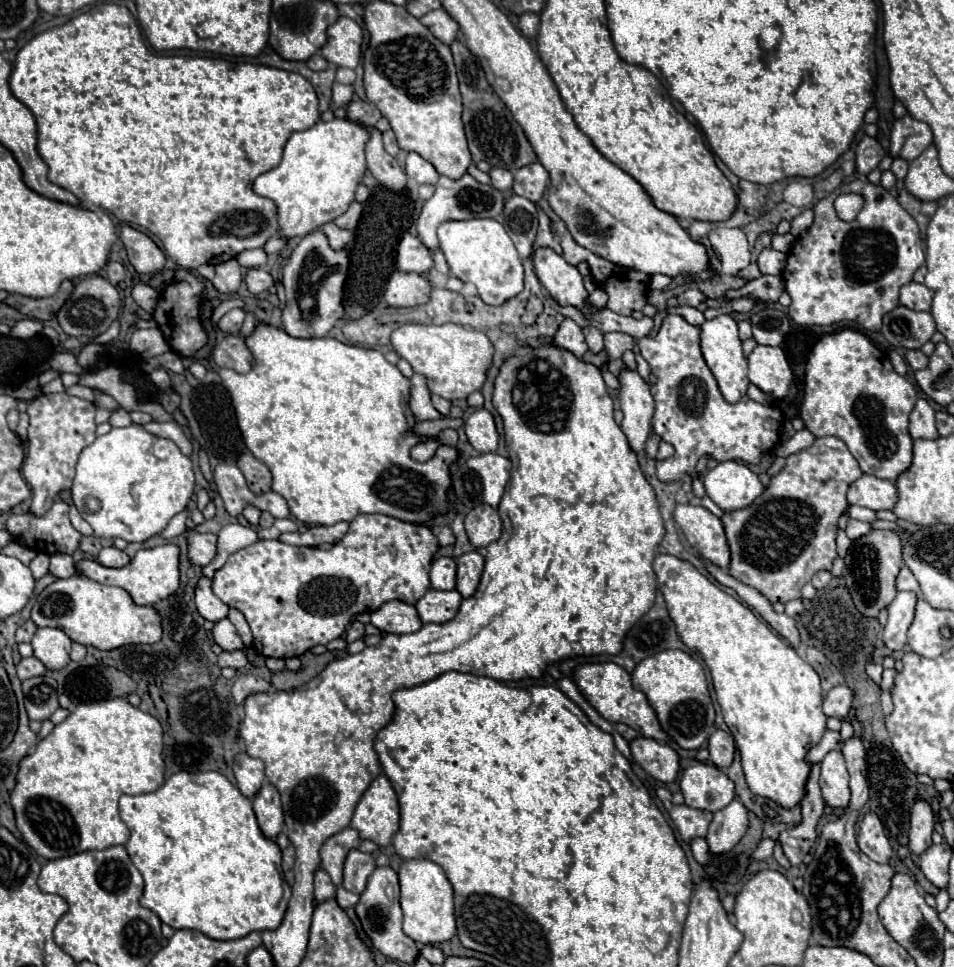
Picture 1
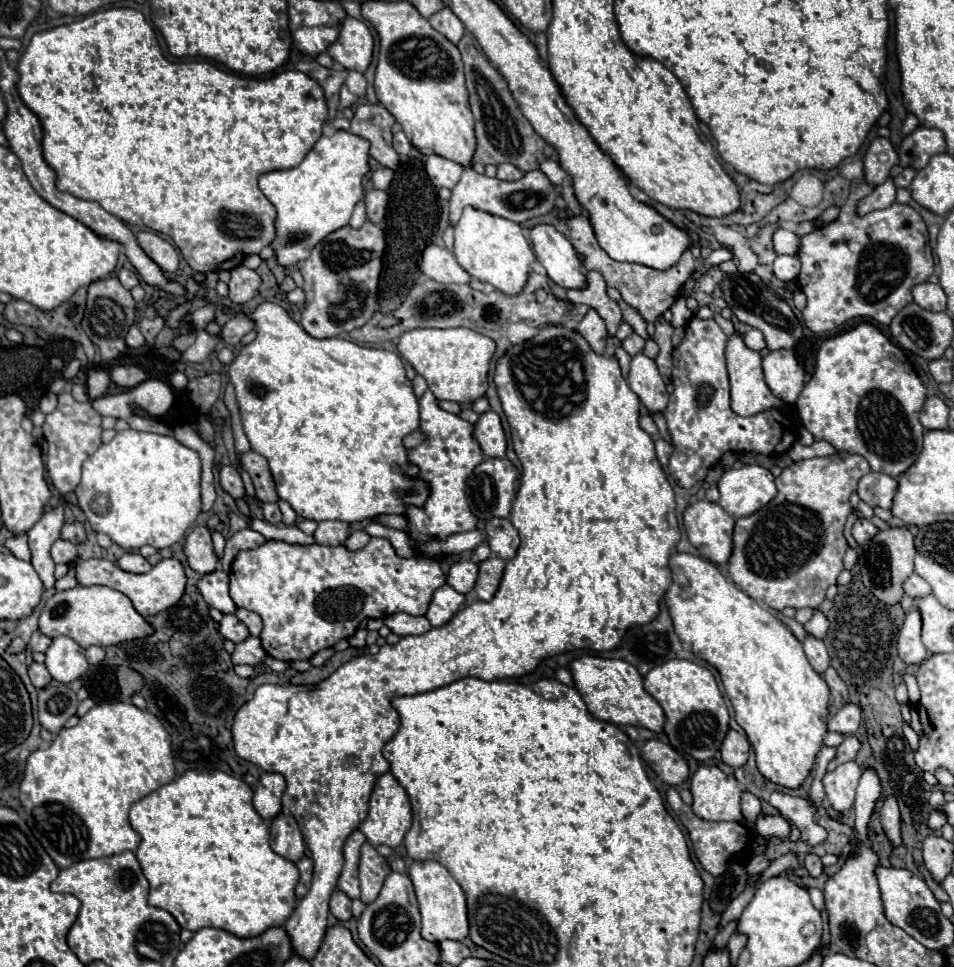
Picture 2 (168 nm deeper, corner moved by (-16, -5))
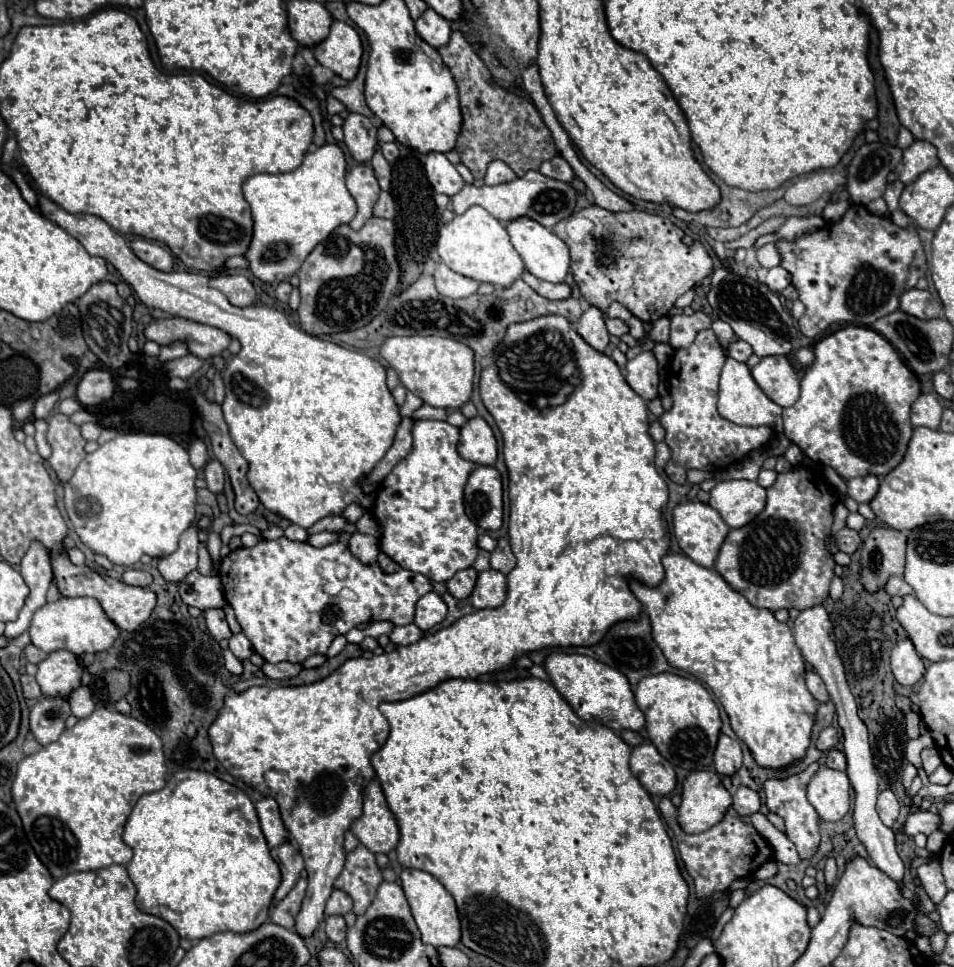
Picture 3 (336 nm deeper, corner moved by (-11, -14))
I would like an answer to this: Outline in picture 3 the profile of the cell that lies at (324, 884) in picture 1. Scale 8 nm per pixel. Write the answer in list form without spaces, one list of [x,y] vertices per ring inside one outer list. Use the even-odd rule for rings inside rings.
[[[331,915],[331,917],[325,917],[325,925],[327,925],[327,937],[335,943],[343,941],[345,935],[347,935],[347,923],[341,915]]]

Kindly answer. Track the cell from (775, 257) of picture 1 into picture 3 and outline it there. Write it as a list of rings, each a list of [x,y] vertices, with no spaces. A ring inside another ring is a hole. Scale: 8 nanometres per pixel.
[[[773,267],[773,269],[769,269],[765,283],[771,291],[783,291],[791,283],[791,275],[783,267]]]

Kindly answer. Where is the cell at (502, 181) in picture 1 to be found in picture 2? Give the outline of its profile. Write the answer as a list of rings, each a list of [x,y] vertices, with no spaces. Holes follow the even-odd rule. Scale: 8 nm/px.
[[[498,164],[498,174],[496,174],[496,178],[500,178],[500,180],[516,180],[516,178],[522,178],[522,170],[518,170],[514,164]]]

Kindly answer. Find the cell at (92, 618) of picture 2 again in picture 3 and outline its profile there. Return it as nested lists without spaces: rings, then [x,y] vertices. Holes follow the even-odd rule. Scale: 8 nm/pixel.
[[[61,597],[55,603],[45,603],[41,609],[35,611],[31,627],[29,627],[31,643],[45,653],[67,649],[75,655],[81,653],[101,653],[111,647],[111,643],[119,637],[119,627],[103,615],[103,607],[99,607],[97,599],[91,597]]]

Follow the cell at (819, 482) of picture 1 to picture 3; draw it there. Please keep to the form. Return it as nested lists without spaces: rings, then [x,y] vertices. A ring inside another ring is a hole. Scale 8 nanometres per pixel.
[[[793,467],[787,473],[779,473],[777,481],[767,489],[765,509],[745,527],[729,531],[717,555],[715,571],[753,607],[769,609],[775,613],[777,609],[795,607],[803,611],[807,607],[821,605],[827,599],[829,583],[835,577],[835,559],[825,547],[825,537],[831,533],[833,507],[837,501],[839,497],[833,493],[833,489],[821,477],[815,477],[815,473],[807,467]]]

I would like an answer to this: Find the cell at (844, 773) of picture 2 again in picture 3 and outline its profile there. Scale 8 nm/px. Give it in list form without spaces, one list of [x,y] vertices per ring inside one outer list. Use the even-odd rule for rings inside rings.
[[[821,761],[819,771],[807,787],[807,799],[823,821],[839,821],[851,803],[851,783],[847,773],[827,769]]]

